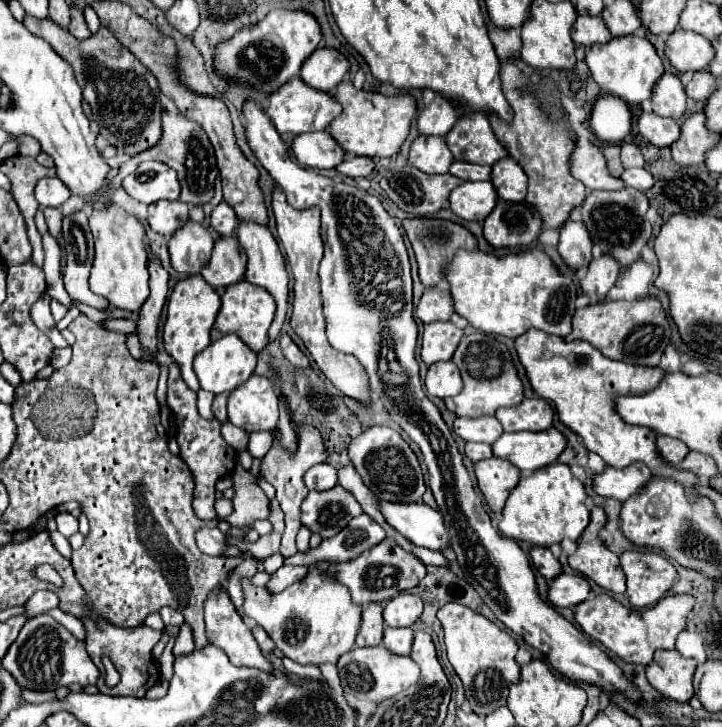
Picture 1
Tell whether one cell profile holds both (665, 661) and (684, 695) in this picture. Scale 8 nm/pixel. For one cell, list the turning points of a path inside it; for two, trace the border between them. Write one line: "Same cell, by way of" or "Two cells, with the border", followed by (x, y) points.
Same cell, by way of (680, 676)

